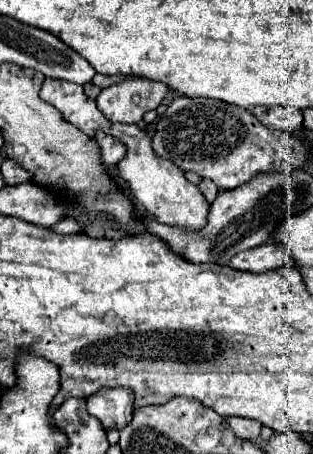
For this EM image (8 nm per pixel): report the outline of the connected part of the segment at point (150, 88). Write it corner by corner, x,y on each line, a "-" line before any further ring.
125,79
103,89
97,97
99,111
113,123
139,123
143,115
157,109
167,93
167,85
149,79

